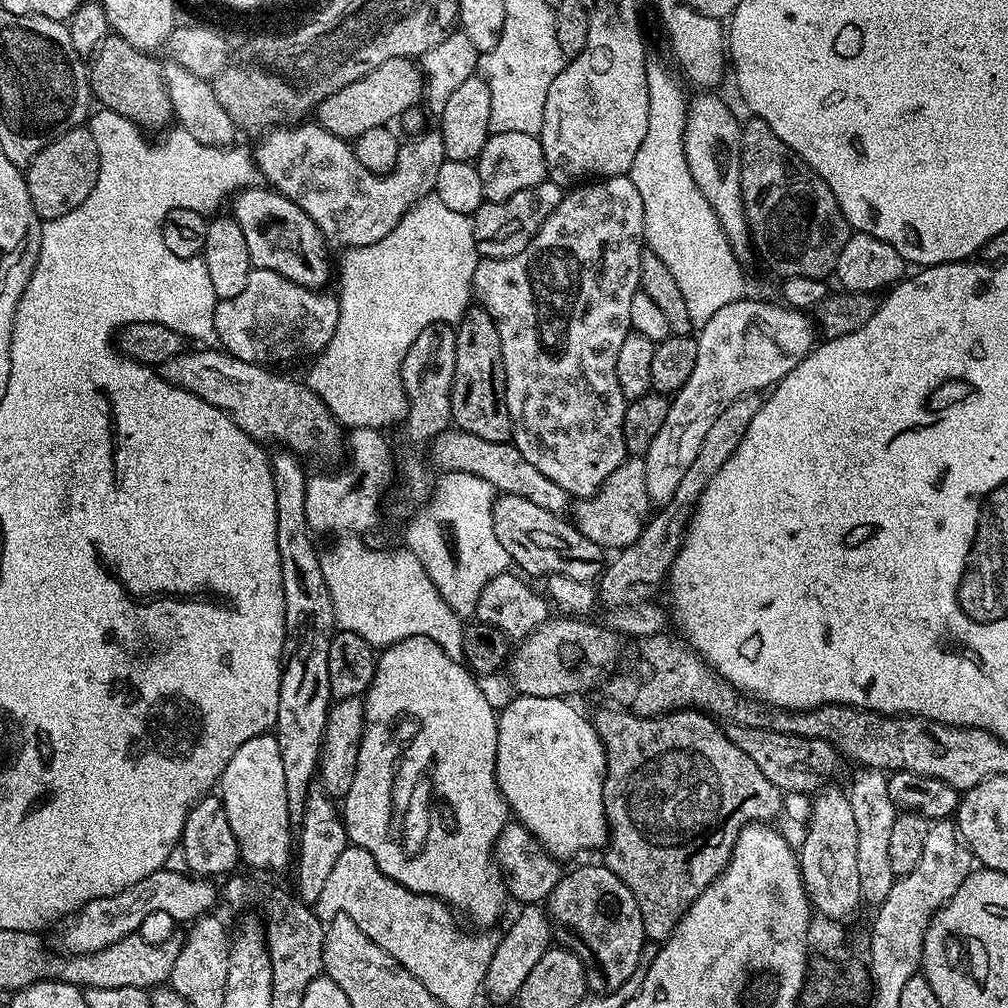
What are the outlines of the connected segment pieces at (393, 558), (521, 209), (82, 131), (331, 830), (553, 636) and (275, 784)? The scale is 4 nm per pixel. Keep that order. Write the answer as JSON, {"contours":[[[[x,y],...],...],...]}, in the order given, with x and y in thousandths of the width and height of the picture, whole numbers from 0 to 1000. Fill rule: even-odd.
{"contours":[[[[345,530],[343,534],[337,535],[333,540],[329,541],[324,547],[321,546],[317,551],[317,561],[319,562],[319,569],[322,570],[323,581],[326,582],[327,595],[331,602],[331,611],[334,624],[339,627],[353,628],[356,632],[361,633],[365,639],[368,639],[372,643],[382,643],[388,639],[393,639],[395,636],[402,635],[405,632],[423,632],[427,633],[431,637],[435,637],[439,644],[442,645],[442,649],[446,651],[450,656],[459,658],[460,646],[458,645],[458,633],[460,632],[461,620],[459,614],[452,610],[452,607],[446,605],[446,601],[438,591],[435,588],[434,582],[427,575],[427,571],[423,569],[419,558],[413,554],[413,552],[404,544],[397,544],[397,546],[391,545],[392,543],[386,543],[379,547],[367,546],[365,542],[361,540],[358,533]]],[[[541,177],[534,185],[526,185],[526,188],[514,188],[502,200],[480,200],[467,214],[468,231],[472,241],[473,255],[493,258],[514,252],[534,232],[538,220],[550,212],[554,200],[562,193],[561,188],[549,179]]],[[[90,126],[71,127],[50,140],[26,165],[31,202],[41,219],[60,216],[79,204],[93,188],[98,168],[99,154]]],[[[311,782],[306,786],[304,808],[301,815],[296,819],[296,834],[294,837],[294,882],[296,891],[303,897],[310,899],[315,893],[319,882],[323,879],[324,869],[328,861],[335,855],[339,843],[344,841],[346,832],[342,823],[340,811],[336,801],[331,800],[330,791],[319,782]]],[[[560,609],[557,615],[545,613],[521,631],[507,644],[502,656],[502,668],[508,674],[511,685],[518,690],[533,690],[534,692],[567,692],[570,687],[583,687],[587,682],[598,680],[609,664],[615,658],[617,650],[617,632],[614,627],[608,627],[598,618],[586,619],[583,613],[568,613]]],[[[263,728],[248,732],[248,736],[240,736],[236,744],[232,744],[232,752],[224,756],[224,764],[218,770],[216,789],[224,804],[224,815],[228,815],[228,823],[232,823],[232,831],[236,835],[239,854],[250,861],[263,861],[266,865],[274,865],[291,856],[292,853],[292,818],[286,812],[284,804],[284,776],[280,765],[280,748],[276,748],[276,736],[273,729]]]]}

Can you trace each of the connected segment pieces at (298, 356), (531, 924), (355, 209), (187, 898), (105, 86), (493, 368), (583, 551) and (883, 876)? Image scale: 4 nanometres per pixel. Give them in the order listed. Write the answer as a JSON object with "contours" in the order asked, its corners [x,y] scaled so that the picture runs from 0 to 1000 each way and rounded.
{"contours":[[[[251,266],[248,276],[244,276],[244,284],[232,296],[217,299],[212,308],[210,328],[213,336],[218,336],[217,344],[227,349],[232,355],[240,355],[240,359],[260,361],[263,363],[278,363],[285,357],[302,357],[313,355],[331,335],[331,327],[337,314],[337,299],[325,288],[305,286],[299,282],[280,276],[280,272]]],[[[521,897],[515,902],[516,906],[508,913],[504,926],[493,932],[490,950],[486,950],[486,958],[482,962],[479,983],[484,984],[484,992],[488,996],[500,996],[511,993],[512,985],[518,982],[518,974],[522,974],[526,962],[530,962],[534,950],[549,939],[548,915],[544,906],[537,898]]],[[[298,121],[293,125],[274,125],[263,130],[252,146],[252,158],[258,166],[258,174],[273,189],[292,200],[309,216],[315,228],[321,233],[326,243],[334,242],[337,248],[367,244],[391,224],[405,211],[420,194],[430,193],[435,181],[435,169],[438,169],[441,161],[438,133],[436,129],[421,131],[410,139],[402,138],[395,149],[395,161],[386,171],[372,175],[349,151],[349,143],[339,136],[332,135],[313,121]]],[[[164,859],[158,865],[149,867],[149,871],[141,871],[141,875],[133,875],[125,883],[112,889],[90,893],[84,901],[70,906],[59,918],[61,945],[69,948],[80,948],[86,944],[96,944],[113,935],[126,929],[136,928],[141,914],[148,907],[157,903],[169,907],[177,915],[189,915],[203,907],[209,906],[216,893],[216,881],[209,872],[199,871],[193,867],[188,868],[186,864],[170,865],[170,860]]],[[[108,34],[89,60],[92,96],[102,106],[129,117],[143,129],[159,127],[166,119],[172,118],[162,66],[160,61],[155,61],[151,56],[154,55],[136,48],[130,39]]],[[[466,304],[450,325],[450,375],[448,385],[448,418],[453,426],[485,438],[502,439],[508,435],[508,416],[502,407],[502,383],[498,343],[490,315],[475,304]]],[[[496,490],[490,498],[490,530],[494,530],[494,538],[498,538],[505,557],[517,568],[537,573],[562,569],[562,573],[590,576],[601,563],[600,545],[585,538],[566,515],[560,514],[514,492]]],[[[857,762],[839,782],[843,801],[847,803],[847,816],[851,818],[851,879],[858,898],[872,899],[883,887],[883,879],[890,869],[883,863],[883,822],[887,819],[891,803],[883,792],[881,770],[867,762]]]]}

